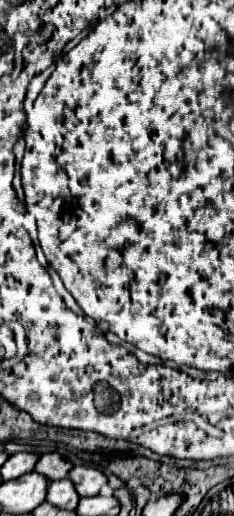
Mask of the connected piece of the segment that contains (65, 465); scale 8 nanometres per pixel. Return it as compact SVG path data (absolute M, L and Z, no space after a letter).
M45 453L45 455L39 457L39 461L37 461L37 465L35 465L33 471L35 473L37 471L43 473L43 477L47 477L47 481L51 483L55 479L65 479L71 467L73 465L67 459L63 459L59 453Z

